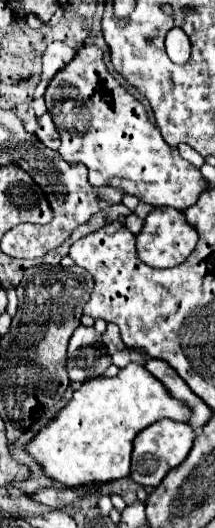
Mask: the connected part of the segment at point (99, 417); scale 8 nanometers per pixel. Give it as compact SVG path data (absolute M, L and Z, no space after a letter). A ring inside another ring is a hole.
M130 363L128 367L120 369L116 377L96 377L86 381L82 387L74 391L74 397L62 407L52 421L44 429L40 429L28 443L28 455L42 467L44 475L62 487L78 487L88 483L108 483L130 475L130 453L132 453L132 439L144 427L160 421L160 419L174 419L174 421L188 421L188 407L184 403L176 403L176 399L168 397L162 383L152 377L142 365Z

